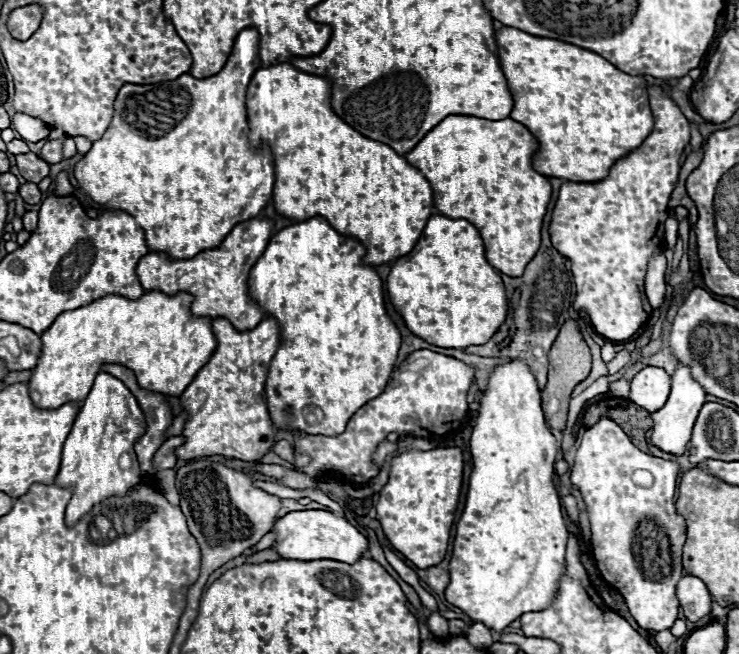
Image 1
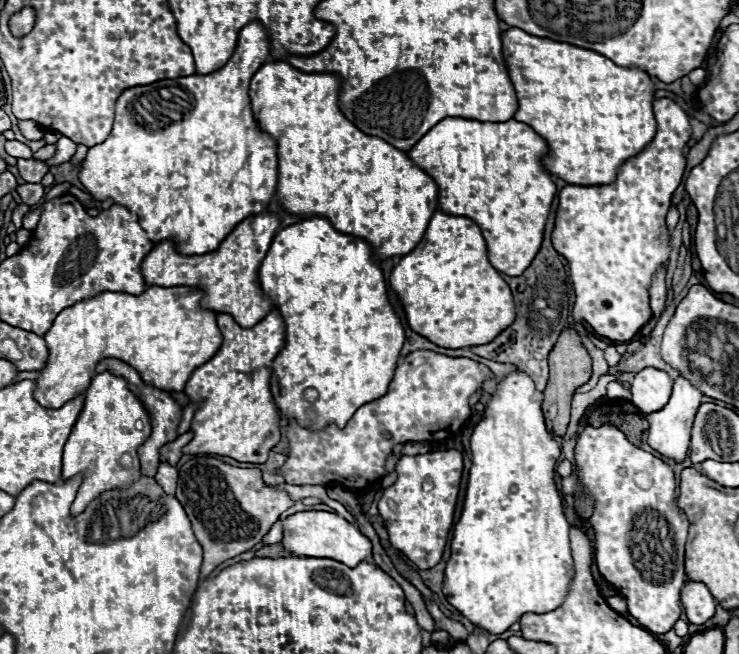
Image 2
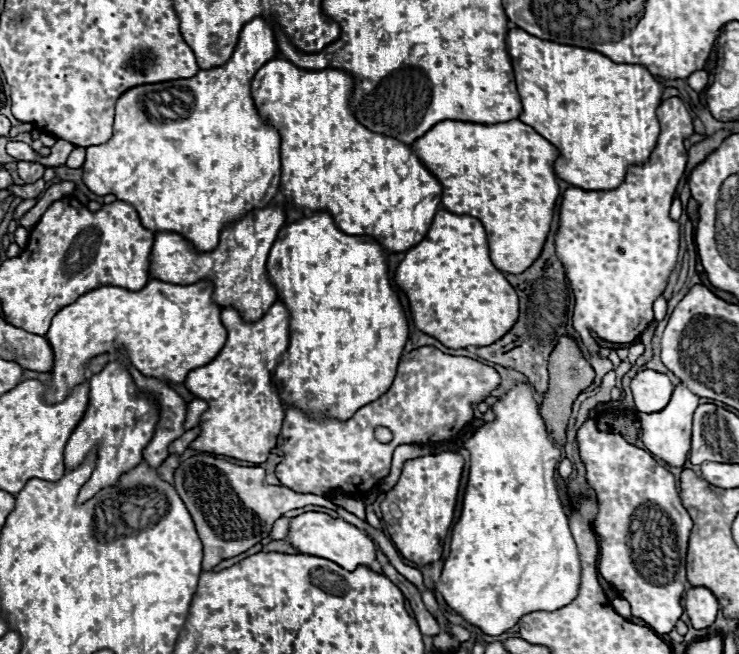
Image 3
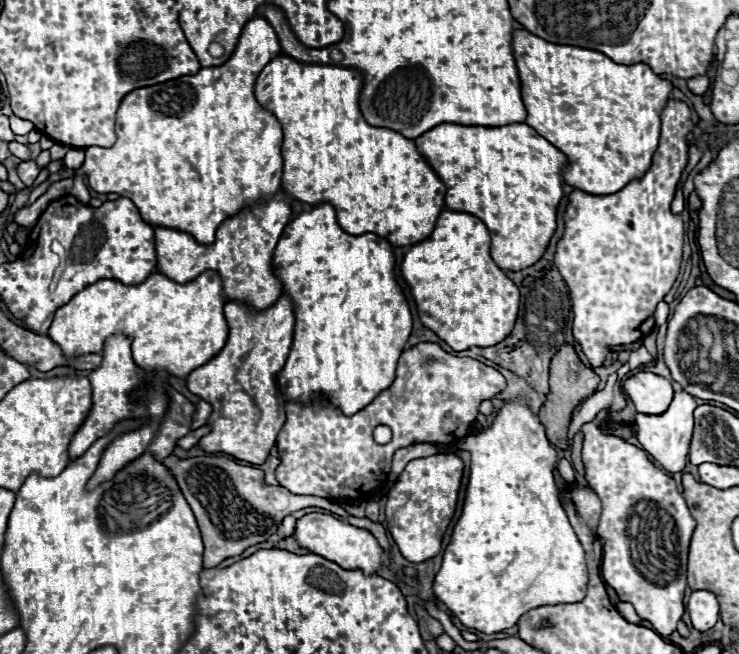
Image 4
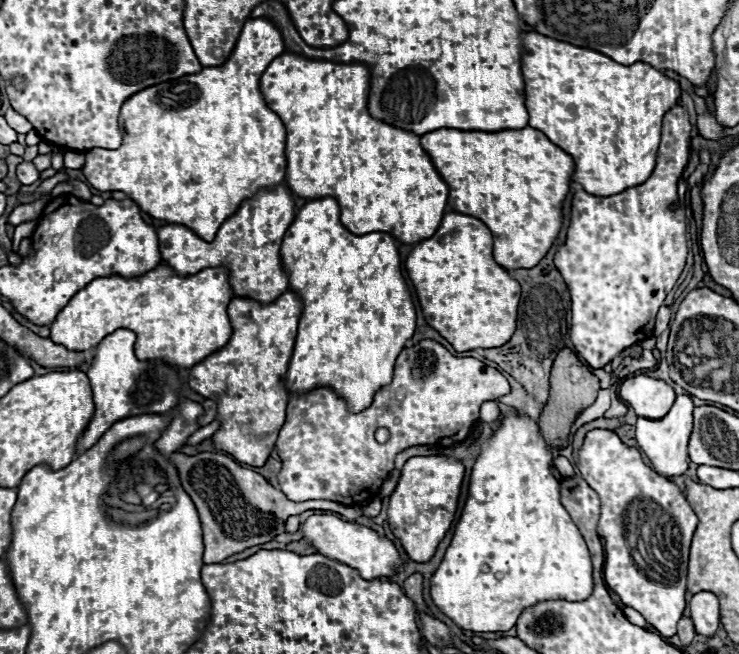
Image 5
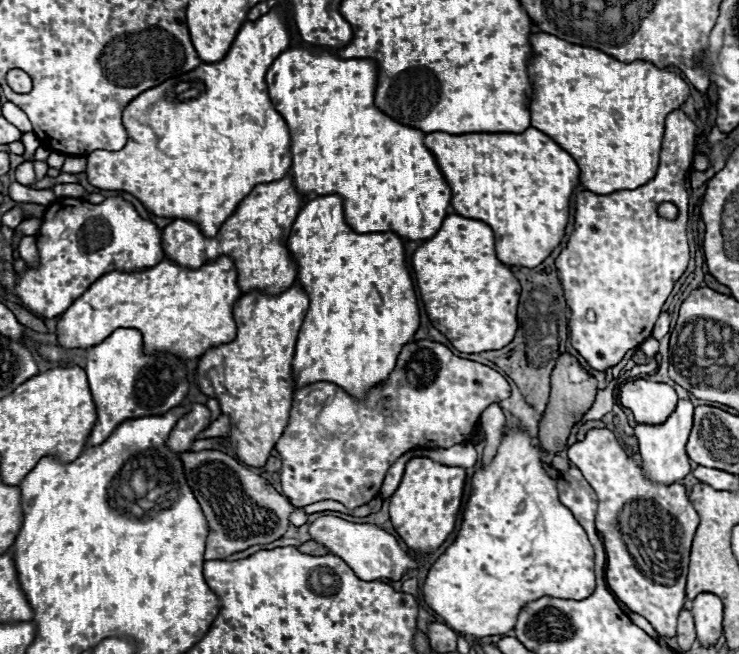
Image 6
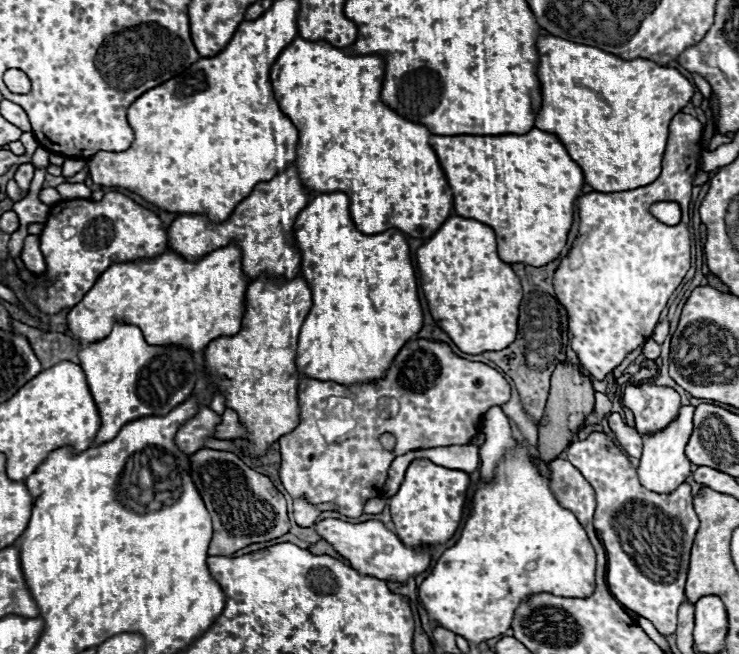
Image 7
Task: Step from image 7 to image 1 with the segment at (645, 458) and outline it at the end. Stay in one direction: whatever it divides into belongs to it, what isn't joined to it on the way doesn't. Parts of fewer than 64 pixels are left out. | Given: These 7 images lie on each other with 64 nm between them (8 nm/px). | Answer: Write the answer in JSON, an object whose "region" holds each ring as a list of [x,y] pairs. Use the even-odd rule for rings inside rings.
{"region":[[[676,364],[676,372],[672,374],[672,390],[670,396],[666,400],[666,404],[651,413],[651,418],[654,420],[652,426],[652,442],[670,454],[682,454],[686,450],[686,444],[690,442],[690,434],[694,426],[694,420],[698,418],[698,412],[702,408],[702,404],[706,402],[706,392],[704,388],[692,378],[690,374],[690,366],[686,364]]]}

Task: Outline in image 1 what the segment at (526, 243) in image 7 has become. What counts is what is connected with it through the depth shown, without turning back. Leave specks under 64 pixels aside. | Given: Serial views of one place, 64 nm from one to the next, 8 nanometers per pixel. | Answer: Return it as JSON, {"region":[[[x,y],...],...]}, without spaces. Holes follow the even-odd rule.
{"region":[[[454,114],[444,118],[434,126],[404,158],[410,166],[418,168],[432,186],[434,206],[440,214],[448,218],[464,218],[476,226],[484,242],[484,254],[492,268],[508,276],[522,276],[526,264],[534,258],[540,246],[540,228],[550,202],[550,182],[546,176],[532,170],[530,158],[536,152],[538,142],[530,132],[506,118],[506,120],[486,120],[476,116]]]}

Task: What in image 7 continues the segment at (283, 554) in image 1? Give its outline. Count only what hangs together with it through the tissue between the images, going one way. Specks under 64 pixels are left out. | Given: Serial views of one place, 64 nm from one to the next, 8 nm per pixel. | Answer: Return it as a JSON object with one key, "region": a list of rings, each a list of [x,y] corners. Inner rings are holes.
{"region":[[[324,518],[314,524],[314,530],[318,536],[322,536],[322,540],[332,544],[332,548],[340,556],[344,556],[350,562],[350,566],[362,576],[372,576],[372,578],[388,580],[388,582],[406,584],[410,576],[416,576],[416,574],[428,570],[428,566],[430,566],[430,552],[426,546],[414,548],[414,546],[402,544],[400,538],[378,520],[350,524],[350,522],[338,520],[338,518]]]}

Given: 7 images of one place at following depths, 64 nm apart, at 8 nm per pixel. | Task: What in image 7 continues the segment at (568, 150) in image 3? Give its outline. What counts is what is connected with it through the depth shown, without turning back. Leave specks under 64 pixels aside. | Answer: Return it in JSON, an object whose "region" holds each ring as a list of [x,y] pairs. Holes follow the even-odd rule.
{"region":[[[540,36],[536,40],[540,54],[538,80],[542,86],[542,106],[536,112],[534,126],[556,134],[568,154],[580,164],[584,182],[596,192],[622,192],[642,188],[660,176],[662,154],[668,138],[668,124],[692,98],[694,86],[678,70],[658,66],[650,60],[622,60],[592,46],[574,44],[558,36]]]}

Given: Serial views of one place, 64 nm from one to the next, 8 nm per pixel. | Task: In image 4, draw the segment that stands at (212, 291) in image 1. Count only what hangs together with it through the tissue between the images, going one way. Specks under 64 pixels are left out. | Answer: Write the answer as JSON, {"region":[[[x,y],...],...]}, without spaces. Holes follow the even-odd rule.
{"region":[[[278,192],[270,202],[244,208],[224,220],[218,228],[216,242],[210,246],[198,244],[190,234],[180,230],[156,228],[156,270],[180,284],[192,282],[206,270],[214,270],[222,278],[222,296],[228,302],[240,302],[254,312],[266,310],[282,296],[282,284],[272,272],[274,248],[292,214],[282,198],[284,194]]]}

